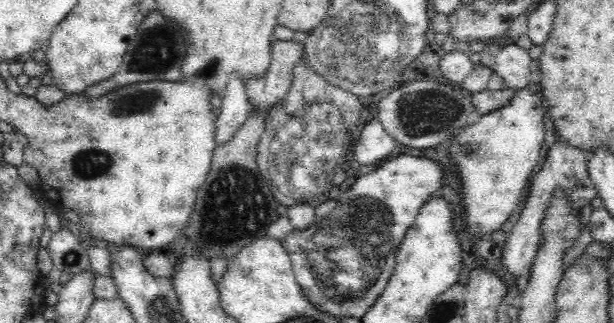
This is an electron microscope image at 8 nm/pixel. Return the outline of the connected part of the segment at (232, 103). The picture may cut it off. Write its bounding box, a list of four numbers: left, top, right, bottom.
[214,74,250,147]

